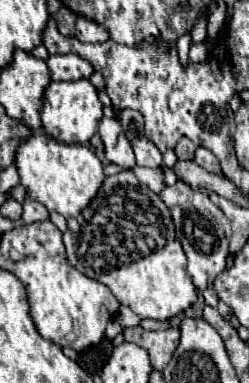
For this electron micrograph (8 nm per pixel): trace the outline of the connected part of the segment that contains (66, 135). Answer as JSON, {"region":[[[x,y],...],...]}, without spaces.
{"region":[[[89,79],[79,81],[51,81],[45,89],[45,103],[41,109],[41,121],[45,133],[63,143],[89,143],[89,139],[97,133],[99,121],[103,119],[103,103],[97,95],[97,89]]]}

